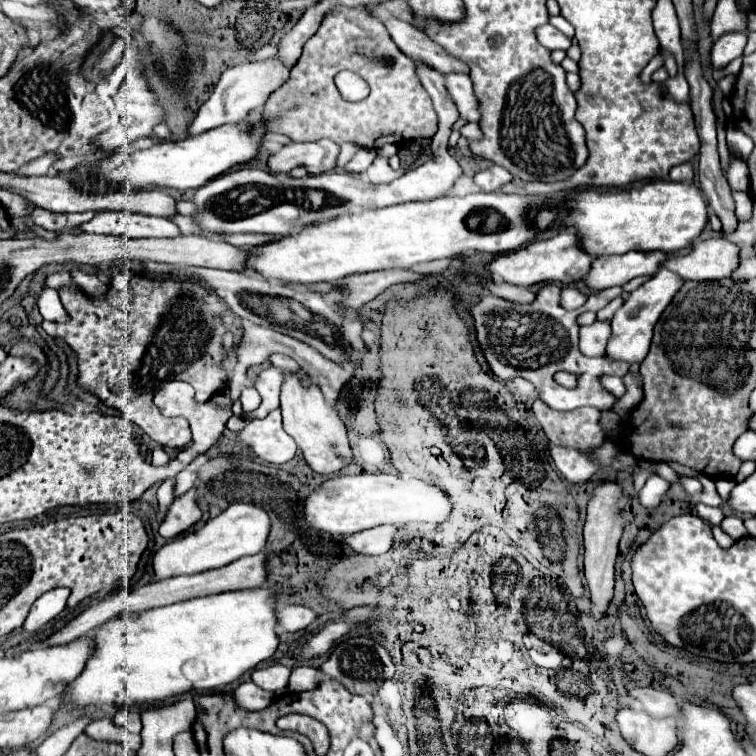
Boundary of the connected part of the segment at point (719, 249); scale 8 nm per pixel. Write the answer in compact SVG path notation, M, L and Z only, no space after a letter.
M713 237L707 241L695 241L693 251L685 257L671 257L663 263L669 271L681 275L683 279L693 279L693 281L711 281L711 279L725 279L733 275L733 271L739 267L739 247L725 237Z

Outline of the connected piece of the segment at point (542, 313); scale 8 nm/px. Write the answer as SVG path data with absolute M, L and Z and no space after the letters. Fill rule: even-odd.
M547 283L539 289L533 303L519 305L505 301L495 295L483 295L475 305L469 307L469 313L475 323L475 337L485 355L489 369L495 377L503 379L503 367L511 367L509 377L521 375L523 379L531 381L539 393L539 399L545 401L551 409L557 411L573 411L583 405L597 407L607 411L613 407L615 397L607 393L599 377L601 375L625 375L631 365L623 361L609 361L609 357L585 357L579 351L579 323L577 317L581 313L565 311L559 305L559 287ZM557 371L569 371L579 377L577 389L565 389L555 383L553 375Z

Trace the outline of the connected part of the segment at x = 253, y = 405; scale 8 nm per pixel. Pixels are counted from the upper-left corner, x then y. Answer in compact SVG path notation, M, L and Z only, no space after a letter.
M245 387L243 393L241 393L241 407L243 407L243 413L245 413L245 415L253 413L253 411L259 407L259 403L261 403L261 397L259 397L257 389L255 389L255 387Z

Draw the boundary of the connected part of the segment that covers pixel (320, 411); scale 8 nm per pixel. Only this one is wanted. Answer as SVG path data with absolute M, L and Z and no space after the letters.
M287 375L287 381L281 391L281 411L283 411L283 427L295 439L297 447L303 453L305 463L315 473L333 475L345 469L353 461L353 451L347 439L347 429L343 421L339 419L337 411L325 401L323 393L315 385L311 385L309 389L303 389L301 383L293 375Z

